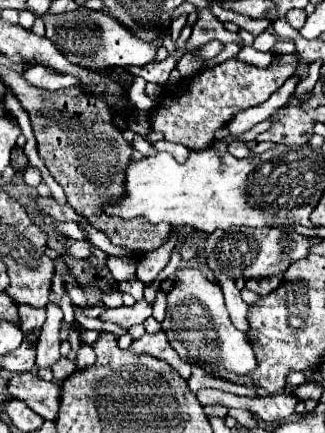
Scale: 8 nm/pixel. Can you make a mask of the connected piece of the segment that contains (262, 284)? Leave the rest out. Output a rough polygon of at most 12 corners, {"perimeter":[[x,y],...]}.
{"perimeter":[[281,276],[253,278],[247,288],[259,296],[275,292]]}

